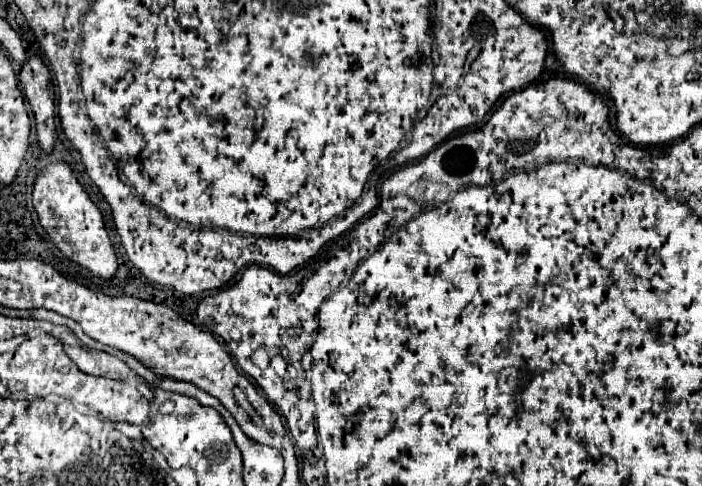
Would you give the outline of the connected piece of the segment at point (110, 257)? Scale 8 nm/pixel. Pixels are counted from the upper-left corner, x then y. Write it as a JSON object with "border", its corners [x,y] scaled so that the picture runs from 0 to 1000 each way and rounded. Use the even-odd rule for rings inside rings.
{"border":[[[80,331],[66,344],[54,360],[46,401],[46,422],[54,438],[57,463],[63,467],[71,496],[88,516],[88,525],[142,574],[160,574],[168,553],[160,496],[148,471],[148,455],[140,426],[128,414],[120,385],[108,372],[100,340],[91,331]]]}

